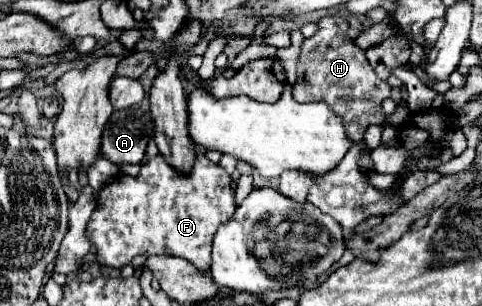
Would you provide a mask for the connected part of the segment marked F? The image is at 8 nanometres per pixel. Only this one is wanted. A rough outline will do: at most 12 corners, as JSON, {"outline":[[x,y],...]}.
{"outline":[[163,156],[103,186],[87,222],[101,266],[169,254],[211,266],[231,176]]}

